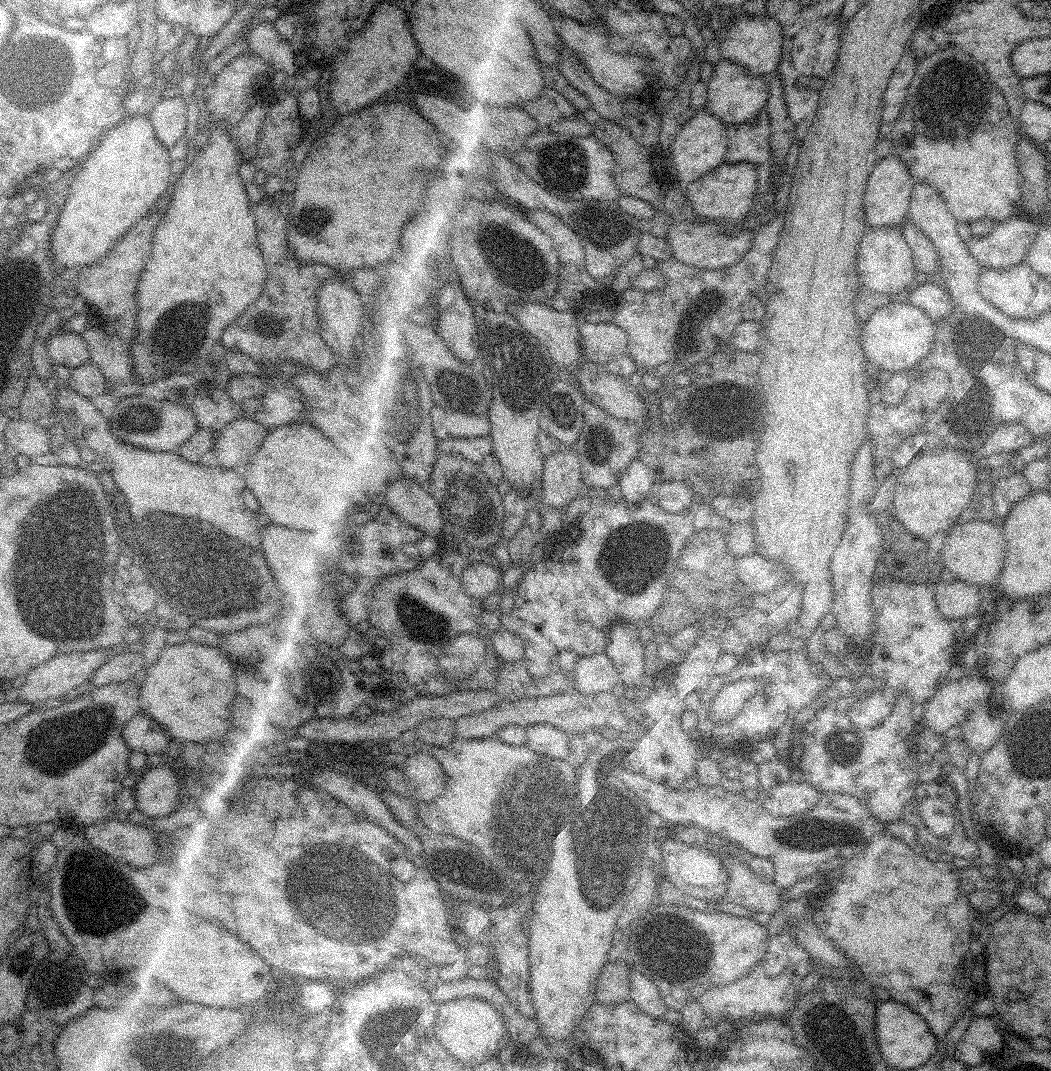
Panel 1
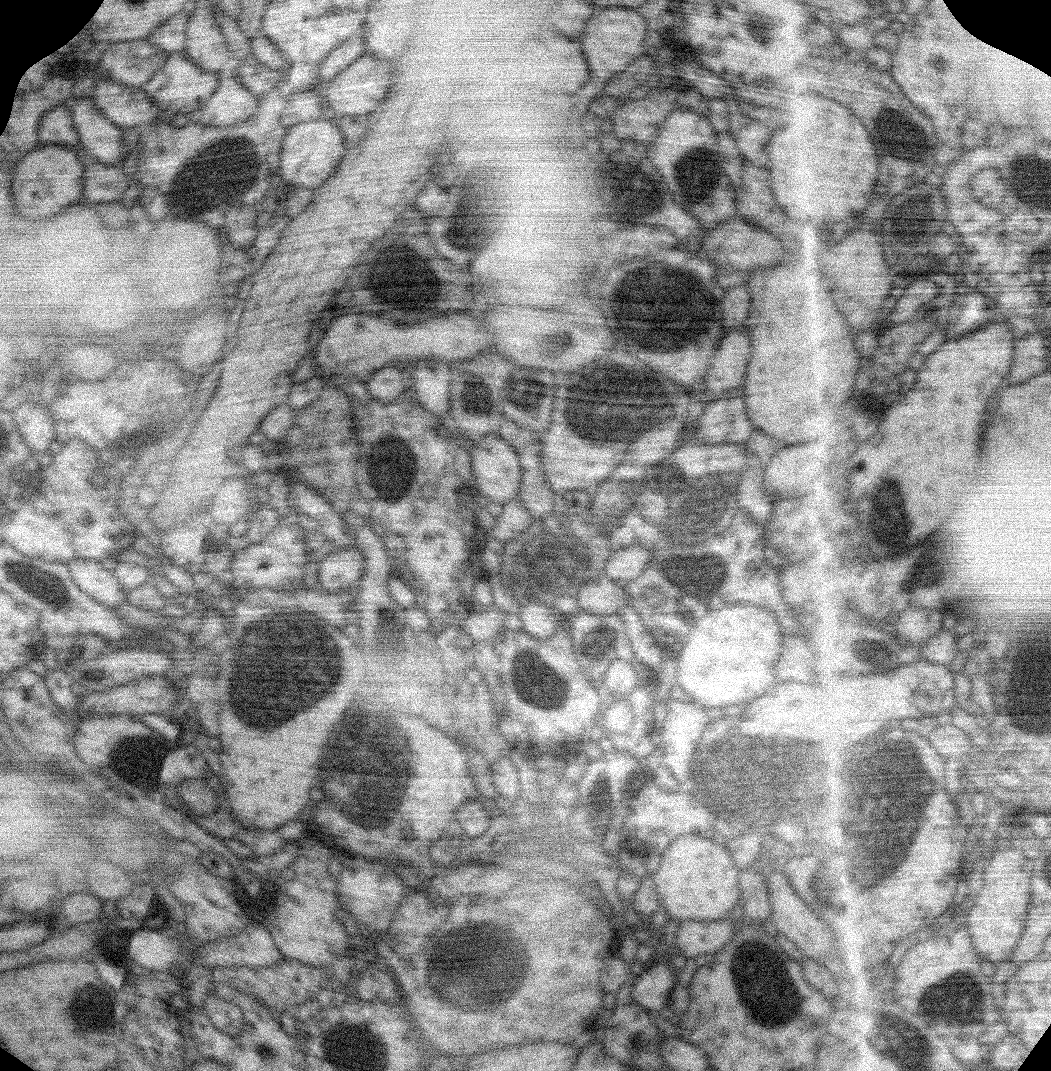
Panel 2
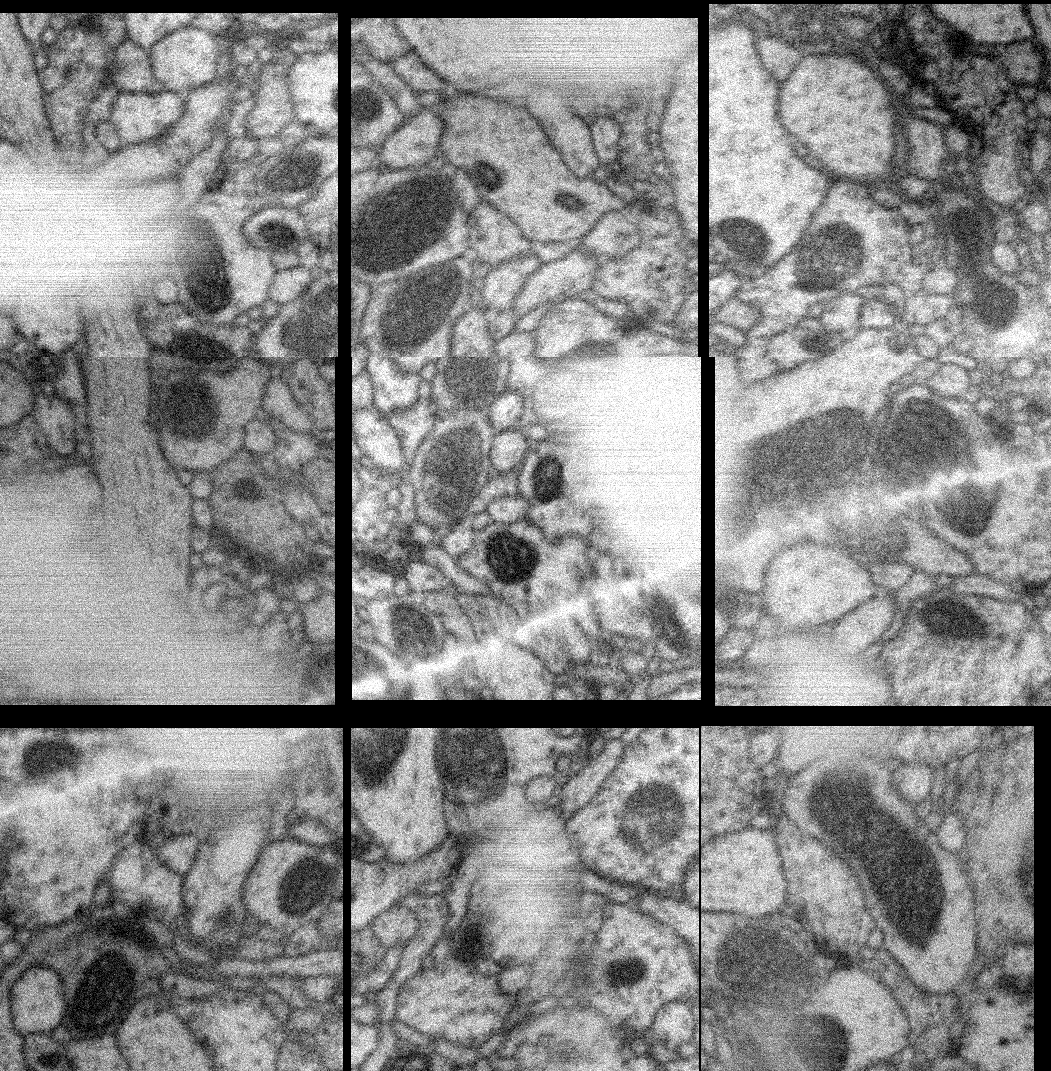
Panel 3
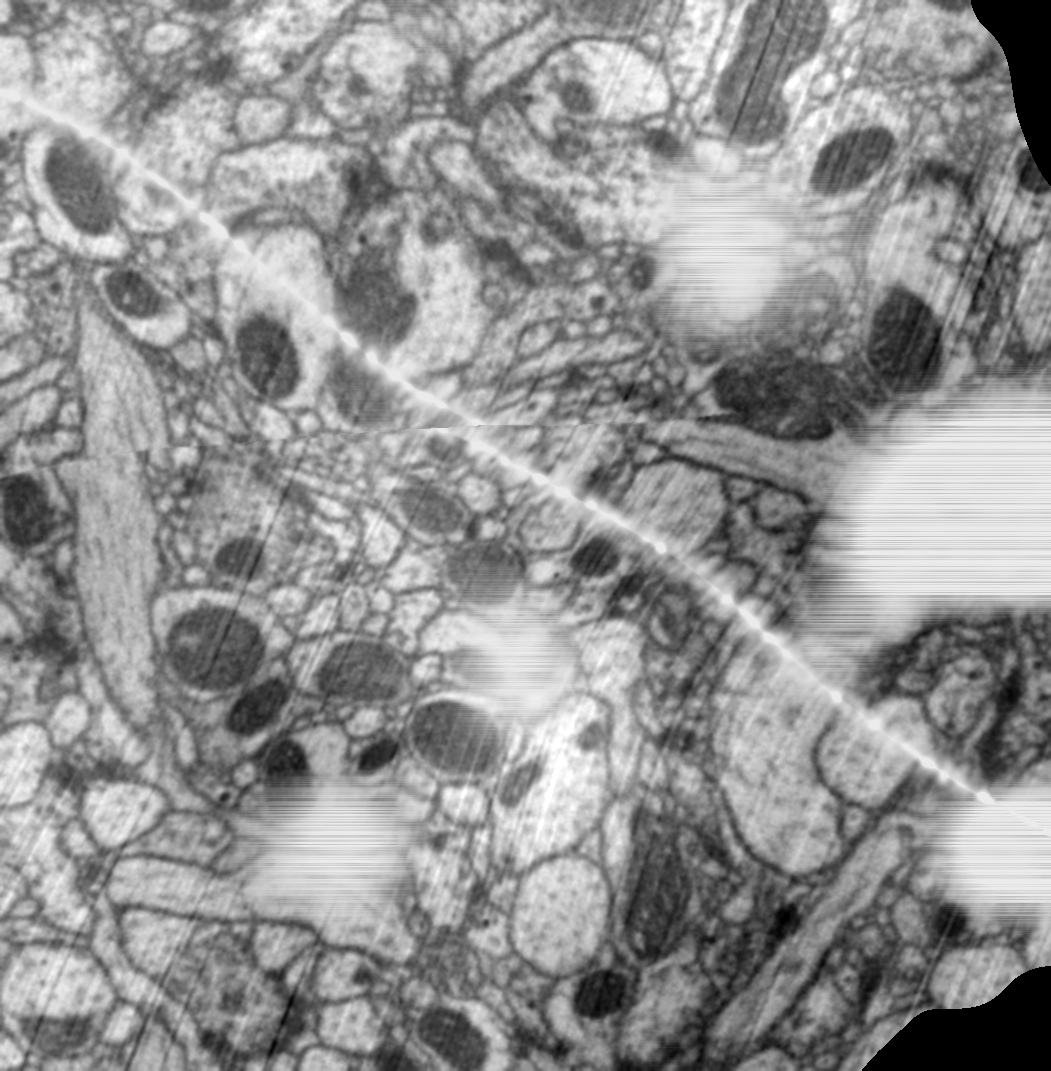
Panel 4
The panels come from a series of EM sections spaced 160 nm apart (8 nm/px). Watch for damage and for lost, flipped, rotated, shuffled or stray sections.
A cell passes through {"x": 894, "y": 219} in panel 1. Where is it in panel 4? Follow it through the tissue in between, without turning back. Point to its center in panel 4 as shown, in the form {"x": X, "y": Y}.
{"x": 246, "y": 1008}

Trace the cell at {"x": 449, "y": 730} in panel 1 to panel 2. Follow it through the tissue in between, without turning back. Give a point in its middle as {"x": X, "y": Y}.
{"x": 505, "y": 778}

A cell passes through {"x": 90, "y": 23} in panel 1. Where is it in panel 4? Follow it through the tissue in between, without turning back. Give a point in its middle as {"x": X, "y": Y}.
{"x": 929, "y": 877}

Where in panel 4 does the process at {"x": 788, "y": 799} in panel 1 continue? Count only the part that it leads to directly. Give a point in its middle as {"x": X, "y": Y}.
{"x": 37, "y": 410}

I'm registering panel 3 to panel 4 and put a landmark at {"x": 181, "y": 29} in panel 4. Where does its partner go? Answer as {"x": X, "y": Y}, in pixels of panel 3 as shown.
{"x": 368, "y": 1054}

